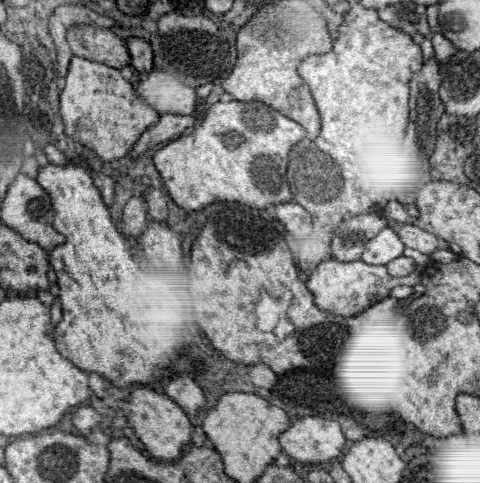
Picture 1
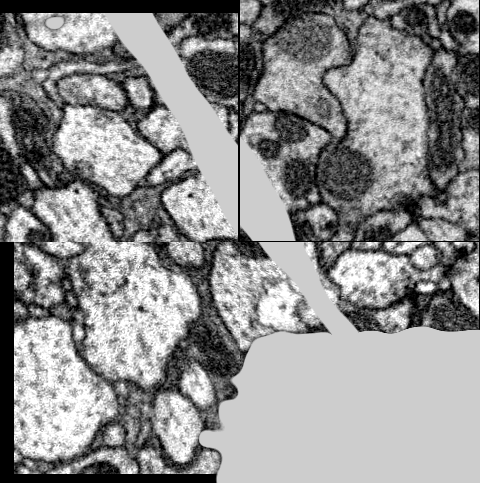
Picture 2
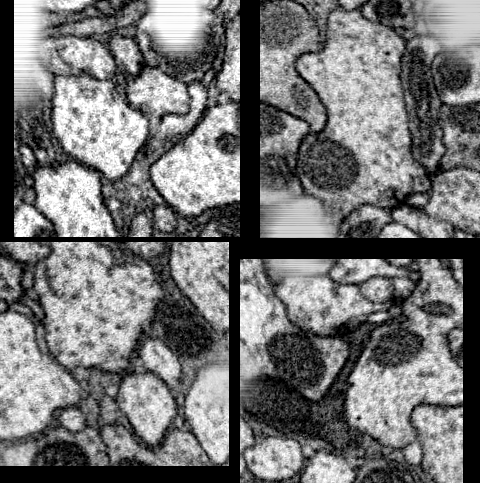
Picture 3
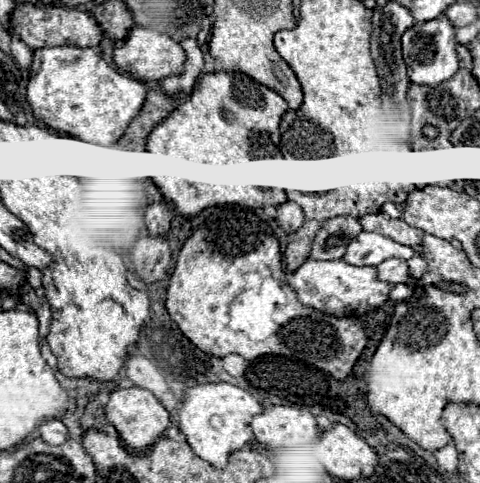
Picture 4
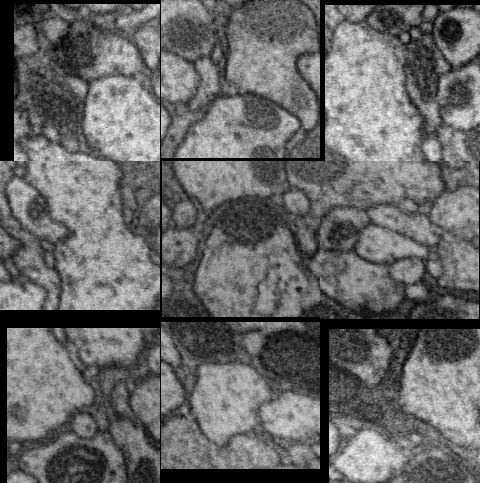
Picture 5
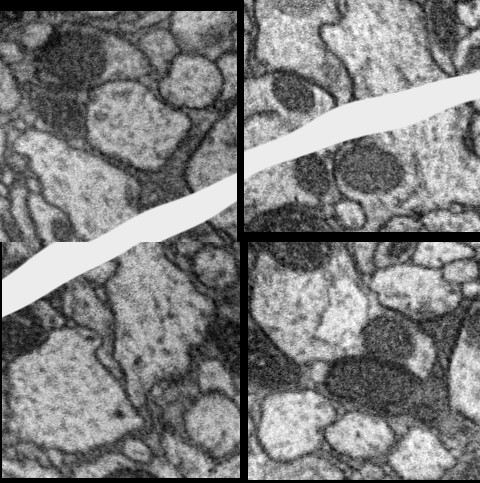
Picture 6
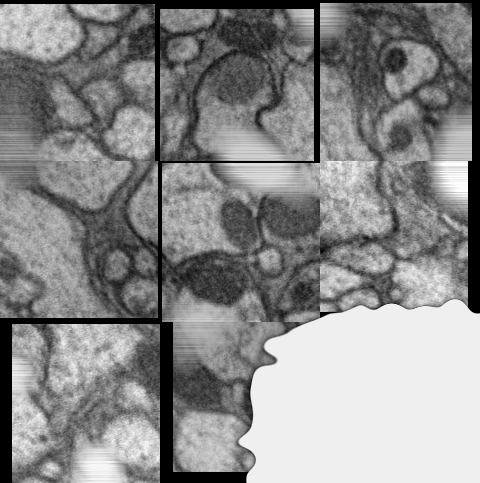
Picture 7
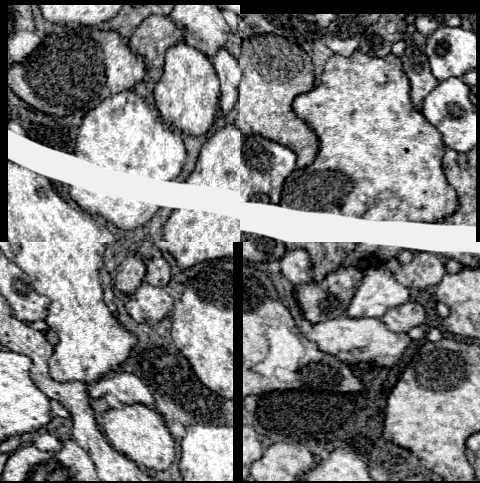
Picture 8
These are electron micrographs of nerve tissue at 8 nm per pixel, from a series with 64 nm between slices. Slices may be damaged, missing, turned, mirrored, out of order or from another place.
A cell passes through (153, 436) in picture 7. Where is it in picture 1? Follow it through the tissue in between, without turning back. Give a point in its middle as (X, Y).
(163, 427)

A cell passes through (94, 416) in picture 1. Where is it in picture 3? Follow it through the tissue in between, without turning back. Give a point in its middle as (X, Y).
(72, 419)

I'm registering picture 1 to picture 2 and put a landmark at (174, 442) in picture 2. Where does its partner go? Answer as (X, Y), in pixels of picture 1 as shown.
(153, 433)

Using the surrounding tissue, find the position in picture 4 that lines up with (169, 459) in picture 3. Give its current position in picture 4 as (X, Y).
(161, 470)

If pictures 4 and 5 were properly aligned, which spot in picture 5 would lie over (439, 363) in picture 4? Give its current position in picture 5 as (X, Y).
(469, 372)

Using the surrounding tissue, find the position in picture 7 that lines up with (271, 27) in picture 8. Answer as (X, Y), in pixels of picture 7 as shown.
(231, 47)

